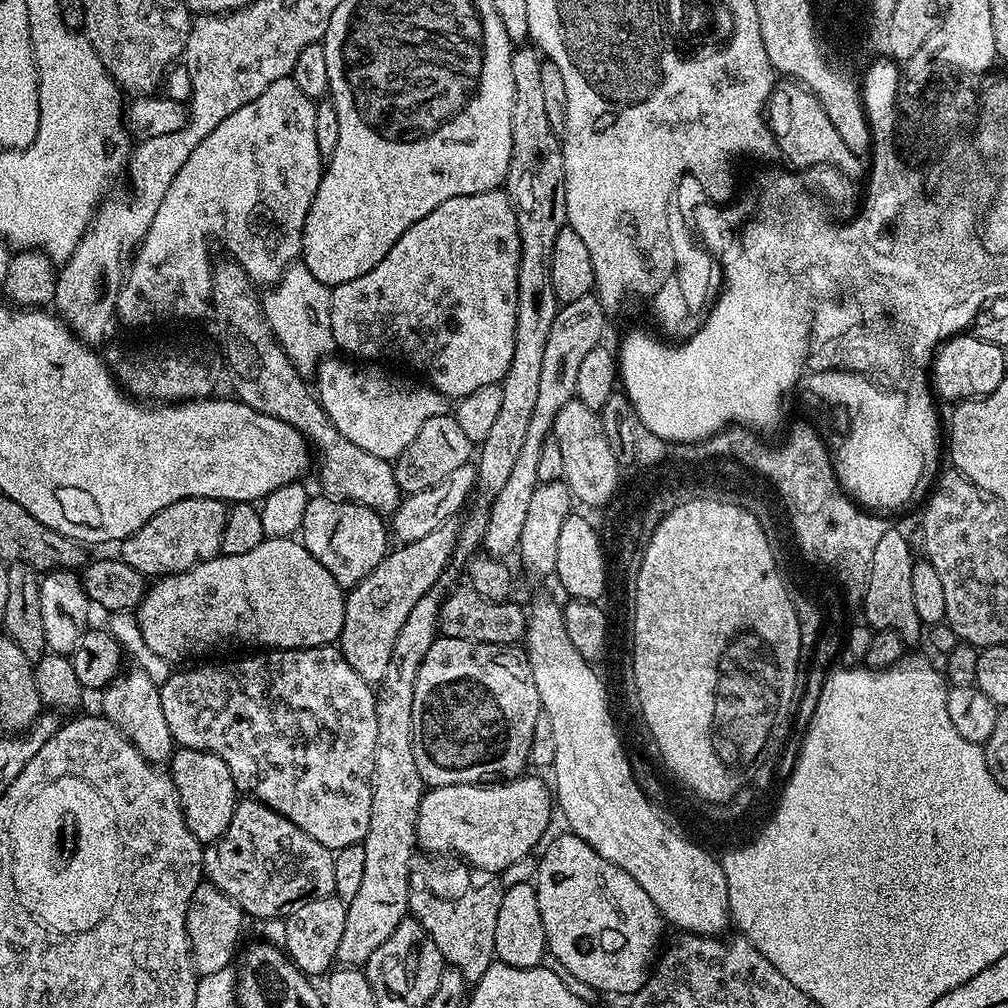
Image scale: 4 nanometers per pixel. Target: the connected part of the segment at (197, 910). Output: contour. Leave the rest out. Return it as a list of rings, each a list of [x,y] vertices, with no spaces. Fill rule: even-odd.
[[[201,882],[194,894],[190,894],[190,906],[186,910],[186,934],[192,951],[192,967],[200,976],[218,974],[233,963],[241,943],[240,931],[243,930],[244,923],[246,917],[240,907],[229,896],[222,894],[218,886]]]

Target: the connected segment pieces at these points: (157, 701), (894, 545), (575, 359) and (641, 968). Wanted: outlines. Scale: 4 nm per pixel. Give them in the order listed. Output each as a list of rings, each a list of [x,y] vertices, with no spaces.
[[[135,666],[121,671],[120,675],[103,689],[99,711],[105,720],[115,724],[116,728],[130,741],[153,766],[160,766],[171,757],[174,741],[170,734],[170,726],[166,726],[166,714],[162,714],[162,698],[158,685],[150,682],[150,674]]]
[[[888,527],[886,535],[879,540],[878,547],[874,550],[870,582],[866,586],[866,594],[862,601],[865,616],[863,619],[869,628],[897,632],[908,646],[912,646],[912,643],[922,636],[922,625],[918,618],[918,610],[914,610],[914,594],[910,587],[913,563],[914,550],[908,545],[905,533],[899,527]]]
[[[589,294],[578,298],[578,302],[563,305],[554,318],[554,326],[550,326],[550,335],[546,337],[546,351],[542,357],[542,378],[538,382],[538,403],[534,405],[534,414],[530,418],[530,427],[526,430],[526,442],[522,442],[522,451],[514,462],[506,486],[498,490],[498,498],[494,498],[490,510],[490,526],[486,526],[486,538],[482,545],[485,553],[497,558],[507,557],[507,552],[515,553],[522,538],[522,525],[526,523],[526,513],[530,507],[538,478],[538,453],[542,451],[542,442],[552,436],[554,418],[558,418],[558,410],[566,406],[576,395],[578,386],[578,366],[582,366],[586,354],[590,350],[601,347],[604,336],[604,319],[606,313],[599,299]]]
[[[571,834],[550,840],[548,849],[539,853],[534,877],[547,951],[580,986],[592,988],[598,994],[609,992],[612,996],[631,997],[649,978],[662,944],[660,931],[666,928],[665,921],[654,902],[650,902],[650,894],[626,870],[614,866],[614,862],[606,862],[585,840]]]

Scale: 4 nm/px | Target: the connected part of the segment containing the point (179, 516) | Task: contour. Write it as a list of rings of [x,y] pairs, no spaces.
[[[186,498],[182,502],[174,502],[166,506],[166,510],[158,510],[146,526],[142,526],[125,540],[119,541],[119,559],[124,560],[134,570],[138,570],[145,578],[159,578],[161,576],[176,576],[179,572],[190,570],[201,560],[212,560],[218,555],[222,542],[222,530],[226,526],[229,505],[222,500],[214,498]]]

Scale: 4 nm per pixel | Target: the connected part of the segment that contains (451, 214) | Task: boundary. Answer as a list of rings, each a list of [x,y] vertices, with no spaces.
[[[497,190],[495,192],[483,192],[482,194],[470,194],[469,196],[459,196],[450,198],[442,202],[426,218],[414,222],[394,246],[390,246],[390,254],[374,266],[374,270],[366,270],[362,278],[354,278],[350,282],[342,282],[331,289],[332,297],[328,313],[330,314],[330,326],[332,327],[332,342],[337,349],[341,348],[344,353],[352,358],[359,358],[364,362],[376,362],[383,352],[397,352],[400,356],[405,356],[424,377],[427,383],[445,398],[459,398],[466,394],[474,394],[482,386],[499,384],[503,380],[506,370],[510,366],[510,358],[514,358],[514,330],[516,329],[516,303],[518,302],[518,262],[520,261],[520,239],[518,238],[518,222],[516,212],[512,208],[512,203],[507,191]]]

